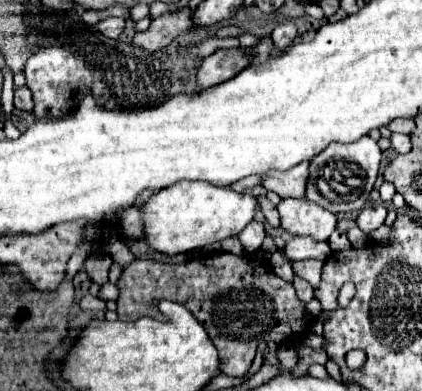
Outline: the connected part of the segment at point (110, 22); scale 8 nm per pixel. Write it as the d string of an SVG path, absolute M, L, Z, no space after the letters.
M108 17L100 23L96 23L96 29L106 35L106 37L120 37L122 31L124 31L124 25L126 25L126 19L124 17Z

